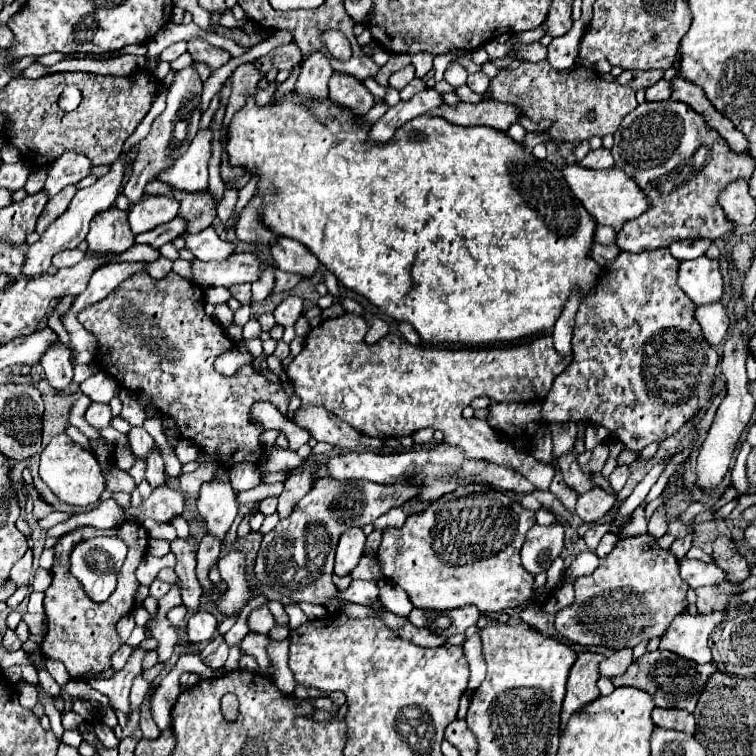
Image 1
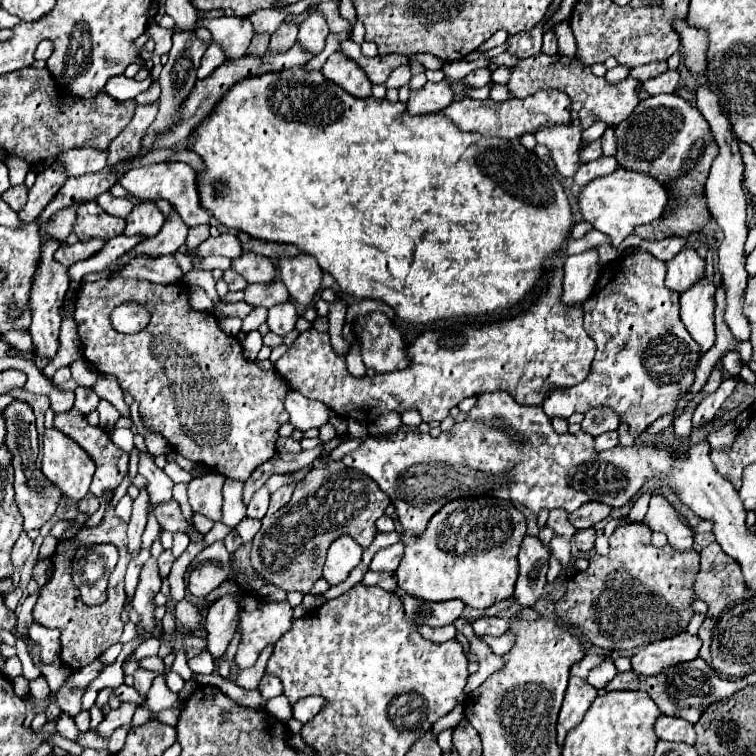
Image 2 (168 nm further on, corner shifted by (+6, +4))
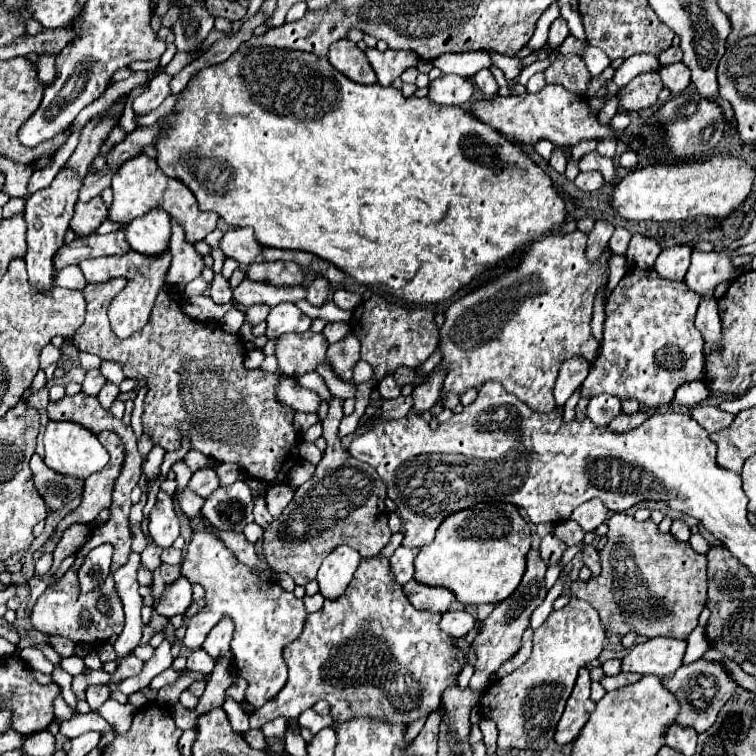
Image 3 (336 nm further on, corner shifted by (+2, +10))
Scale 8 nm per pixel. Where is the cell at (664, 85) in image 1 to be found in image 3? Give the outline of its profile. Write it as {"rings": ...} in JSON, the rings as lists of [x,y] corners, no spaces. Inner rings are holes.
{"rings":[[[674,63],[674,65],[666,65],[658,71],[664,87],[668,87],[672,93],[680,93],[682,89],[688,87],[690,83],[690,71],[684,63]]]}

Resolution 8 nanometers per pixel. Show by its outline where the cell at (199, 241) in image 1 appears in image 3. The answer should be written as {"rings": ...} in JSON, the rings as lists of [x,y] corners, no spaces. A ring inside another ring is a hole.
{"rings":[[[230,229],[220,241],[220,249],[226,257],[236,259],[242,265],[260,261],[260,243],[256,241],[252,229]]]}

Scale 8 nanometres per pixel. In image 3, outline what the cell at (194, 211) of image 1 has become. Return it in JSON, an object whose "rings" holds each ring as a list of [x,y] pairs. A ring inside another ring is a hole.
{"rings":[[[166,249],[164,253],[160,253],[156,257],[128,251],[128,253],[116,255],[116,257],[88,259],[88,261],[80,263],[80,269],[82,269],[88,283],[100,283],[100,281],[106,281],[112,277],[126,277],[128,279],[126,289],[122,289],[120,295],[116,295],[112,299],[112,303],[108,307],[108,317],[110,317],[110,325],[118,337],[130,337],[148,323],[148,319],[152,315],[154,301],[156,301],[156,293],[164,285],[164,275],[168,271],[168,265],[170,265],[170,249]]]}

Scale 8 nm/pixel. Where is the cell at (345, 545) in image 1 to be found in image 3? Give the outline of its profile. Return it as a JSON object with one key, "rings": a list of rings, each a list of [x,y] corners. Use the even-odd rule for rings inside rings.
{"rings":[[[340,545],[336,547],[324,561],[322,567],[318,571],[318,585],[320,585],[320,593],[326,599],[336,599],[344,593],[344,589],[348,587],[348,581],[352,581],[352,575],[356,573],[356,567],[360,565],[362,555],[348,547],[348,545]]]}

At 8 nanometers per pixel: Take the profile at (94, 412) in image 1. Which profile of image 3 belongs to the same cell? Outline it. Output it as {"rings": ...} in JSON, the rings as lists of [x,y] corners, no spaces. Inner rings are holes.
{"rings":[[[98,369],[88,371],[88,373],[86,373],[86,379],[84,379],[84,383],[82,383],[82,391],[84,391],[86,395],[90,395],[90,397],[96,397],[96,395],[100,393],[100,389],[102,389],[104,383],[106,383],[106,379],[102,377],[102,373],[100,373]]]}

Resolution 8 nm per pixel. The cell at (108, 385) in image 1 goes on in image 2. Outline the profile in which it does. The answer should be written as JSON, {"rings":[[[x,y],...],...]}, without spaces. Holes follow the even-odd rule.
{"rings":[[[100,375],[98,381],[96,381],[96,385],[94,385],[92,389],[94,389],[102,399],[110,401],[122,415],[130,415],[130,409],[128,409],[128,405],[124,403],[124,393],[122,393],[116,377],[112,377],[112,375]]]}

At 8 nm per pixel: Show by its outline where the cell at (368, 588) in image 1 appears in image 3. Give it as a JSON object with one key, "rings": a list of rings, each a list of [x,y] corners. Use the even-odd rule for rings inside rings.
{"rings":[[[398,547],[396,553],[390,557],[390,571],[392,571],[398,585],[406,585],[412,579],[414,557],[416,557],[416,551],[404,549],[404,547]]]}

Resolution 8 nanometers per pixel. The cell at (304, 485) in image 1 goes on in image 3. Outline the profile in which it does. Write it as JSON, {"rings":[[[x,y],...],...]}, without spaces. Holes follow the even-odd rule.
{"rings":[[[274,483],[268,493],[266,493],[266,505],[268,505],[268,511],[270,515],[276,519],[284,507],[292,501],[292,495],[294,495],[294,489],[290,485],[284,485],[284,483]]]}

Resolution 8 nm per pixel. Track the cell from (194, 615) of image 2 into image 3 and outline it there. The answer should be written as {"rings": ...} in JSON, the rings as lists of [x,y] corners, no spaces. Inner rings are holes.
{"rings":[[[178,577],[172,585],[168,585],[156,605],[156,611],[164,617],[174,617],[184,613],[192,603],[192,585],[186,577]]]}

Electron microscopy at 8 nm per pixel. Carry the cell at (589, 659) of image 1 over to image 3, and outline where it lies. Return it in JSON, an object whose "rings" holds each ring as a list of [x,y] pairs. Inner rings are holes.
{"rings":[[[582,667],[574,685],[572,695],[568,697],[564,715],[556,727],[556,735],[554,741],[558,745],[566,745],[570,741],[574,741],[580,733],[580,729],[584,727],[584,723],[588,721],[590,713],[594,711],[594,701],[590,697],[590,675],[588,675],[588,667]]]}

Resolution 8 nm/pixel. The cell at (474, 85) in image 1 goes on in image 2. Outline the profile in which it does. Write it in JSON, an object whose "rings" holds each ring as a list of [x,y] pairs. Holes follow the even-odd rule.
{"rings":[[[476,69],[476,71],[472,71],[472,73],[466,77],[466,83],[468,83],[470,87],[474,87],[474,89],[484,87],[484,85],[490,83],[490,71],[488,71],[488,69]]]}

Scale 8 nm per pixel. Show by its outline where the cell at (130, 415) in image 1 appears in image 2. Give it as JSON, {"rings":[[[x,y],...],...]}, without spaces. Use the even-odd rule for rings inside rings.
{"rings":[[[134,421],[134,425],[140,429],[140,435],[144,435],[146,439],[146,447],[148,447],[148,453],[150,455],[170,455],[172,453],[172,447],[168,445],[168,441],[162,437],[162,435],[156,435],[156,433],[150,433],[142,421]]]}

